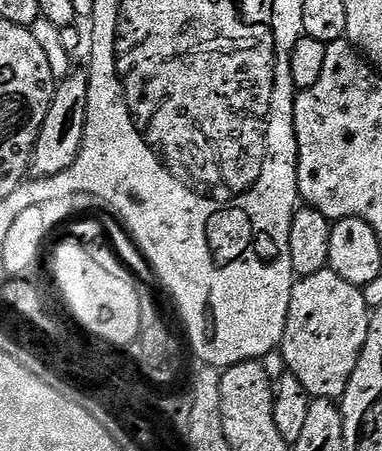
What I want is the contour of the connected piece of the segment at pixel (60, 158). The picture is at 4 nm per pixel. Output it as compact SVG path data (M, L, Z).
M73 71L69 76L56 82L51 107L47 111L47 119L43 119L39 139L33 148L31 173L34 178L48 179L51 175L59 175L59 171L67 171L67 167L71 167L71 163L75 163L75 159L79 155L79 147L83 143L83 131L87 123L88 94L88 72Z

